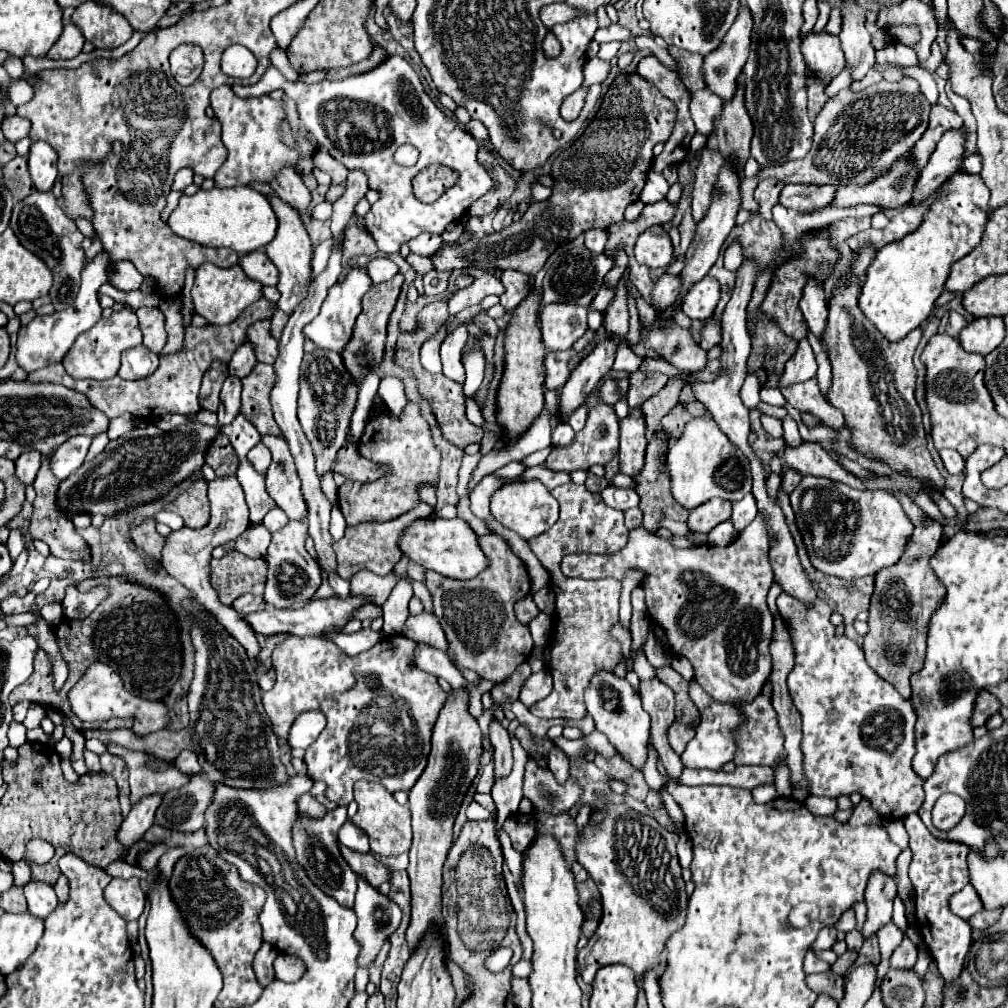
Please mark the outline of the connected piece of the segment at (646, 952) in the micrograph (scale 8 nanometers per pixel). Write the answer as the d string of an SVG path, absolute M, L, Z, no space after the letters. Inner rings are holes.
M625 805L609 807L607 811L597 811L591 815L587 829L577 841L577 861L587 869L591 879L597 883L603 905L603 917L595 935L577 955L583 981L591 985L595 973L601 967L613 963L627 965L629 969L635 971L635 979L641 981L647 971L659 967L665 941L685 925L687 917L689 895L685 891L685 881L681 877L681 865L675 853L673 833L665 831L651 815L639 815Z

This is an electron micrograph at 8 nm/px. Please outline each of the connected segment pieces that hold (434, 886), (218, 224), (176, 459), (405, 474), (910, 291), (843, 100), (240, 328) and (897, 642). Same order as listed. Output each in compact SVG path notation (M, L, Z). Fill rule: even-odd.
M451 689L439 711L439 719L433 725L431 753L423 775L417 779L409 791L409 809L413 815L413 845L409 851L409 879L411 879L411 923L407 929L407 943L413 949L419 937L427 931L431 923L443 925L441 915L441 883L443 883L443 863L453 845L453 823L459 807L465 799L481 765L481 729L477 719L469 713L469 693L467 689Z
M253 187L235 189L199 189L191 197L181 197L175 211L169 215L169 227L185 239L209 247L265 247L277 233L277 217L265 195Z
M229 375L223 383L221 405L217 409L219 427L207 427L191 421L189 425L179 425L173 431L163 431L157 425L147 423L147 427L137 427L125 437L109 441L103 453L99 453L91 461L85 461L75 473L71 473L67 479L59 483L57 489L59 511L65 511L69 517L77 513L87 515L99 513L103 517L115 517L129 509L137 509L139 505L159 501L173 487L201 473L209 445L221 433L221 427L229 425L239 415L239 407L241 407L241 379Z
M409 403L401 419L393 419L391 413L371 417L359 441L359 453L377 465L385 465L387 471L373 483L347 481L343 487L339 487L339 507L347 525L359 525L363 521L389 521L391 517L397 517L419 503L417 485L421 481L437 483L441 455L433 445L429 425L421 419L417 405Z
M957 171L943 185L939 201L929 209L921 227L915 233L909 233L907 237L903 237L901 241L885 245L877 253L875 261L871 263L871 267L867 269L867 275L865 275L865 283L863 283L863 289L859 295L859 309L887 341L901 341L909 331L917 329L929 317L929 313L933 311L935 299L943 291L951 263L965 257L979 245L983 231L985 231L987 217L989 217L989 189L987 189L985 181L981 179L981 175Z
M905 77L899 83L881 81L881 83L871 85L859 93L855 93L851 89L843 89L835 97L831 97L825 103L825 107L821 109L821 113L815 117L815 121L813 121L815 123L815 135L813 135L815 145L811 147L807 157L799 159L799 161L787 161L781 167L765 167L763 171L769 171L769 177L775 177L783 183L839 185L839 183L849 183L851 177L857 183L865 183L871 177L881 175L881 157L889 149L889 145L915 145L921 139L921 135L925 133L925 129L929 125L929 111L931 111L931 103L921 93L919 83L909 77Z
M259 299L255 305L249 305L231 325L219 327L219 325L205 325L205 327L195 327L189 325L185 327L185 339L183 339L183 349L173 353L173 355L161 355L159 357L159 367L153 375L137 381L127 381L121 377L105 379L105 381L91 381L91 379L73 379L69 373L63 369L61 363L47 365L43 369L37 369L29 373L29 381L51 381L51 383L61 383L65 387L71 387L79 393L87 393L91 405L101 409L109 419L119 417L119 415L133 415L139 419L155 419L165 413L179 413L179 415L189 415L197 413L199 407L199 387L203 373L211 367L213 361L223 361L229 363L233 353L247 341L247 327L263 321L263 319L273 319L277 303L269 299Z
M925 517L921 525L915 527L911 533L901 559L891 565L883 567L875 573L875 591L869 605L869 633L863 641L865 659L877 675L887 679L905 699L911 697L909 677L911 673L923 667L923 653L925 653L925 637L927 637L927 621L931 613L943 601L943 585L935 581L935 573L931 573L929 559L933 557L935 549L939 547L943 533L943 525L933 517Z

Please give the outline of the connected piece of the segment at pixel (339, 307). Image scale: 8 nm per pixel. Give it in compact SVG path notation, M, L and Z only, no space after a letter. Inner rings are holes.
M351 267L347 277L329 289L329 293L321 305L321 313L309 325L305 325L305 329L303 329L305 337L309 337L321 349L341 353L353 337L353 327L355 327L357 315L361 313L361 299L369 289L371 289L371 277L367 275L367 271L359 269L359 267Z

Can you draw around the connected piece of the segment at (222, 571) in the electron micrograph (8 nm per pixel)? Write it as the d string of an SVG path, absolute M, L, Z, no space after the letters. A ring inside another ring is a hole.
M229 553L223 559L211 560L210 581L223 605L231 605L239 595L261 595L265 587L267 561L249 559L241 553Z

